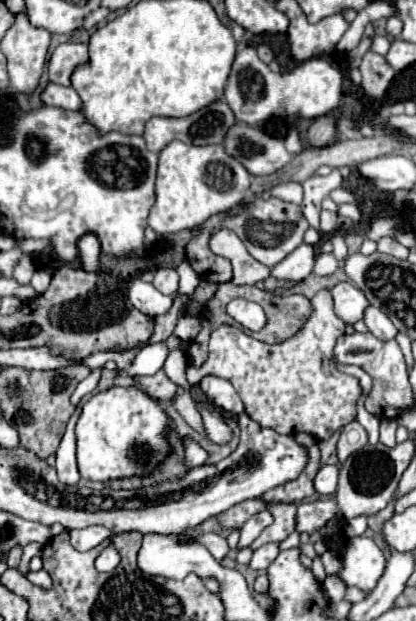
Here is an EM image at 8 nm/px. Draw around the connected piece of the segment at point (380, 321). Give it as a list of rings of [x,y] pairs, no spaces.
[[[368,307],[366,315],[364,315],[364,323],[370,329],[370,333],[380,339],[380,341],[390,341],[396,337],[398,329],[394,327],[394,323],[382,313],[378,311],[378,307]]]

